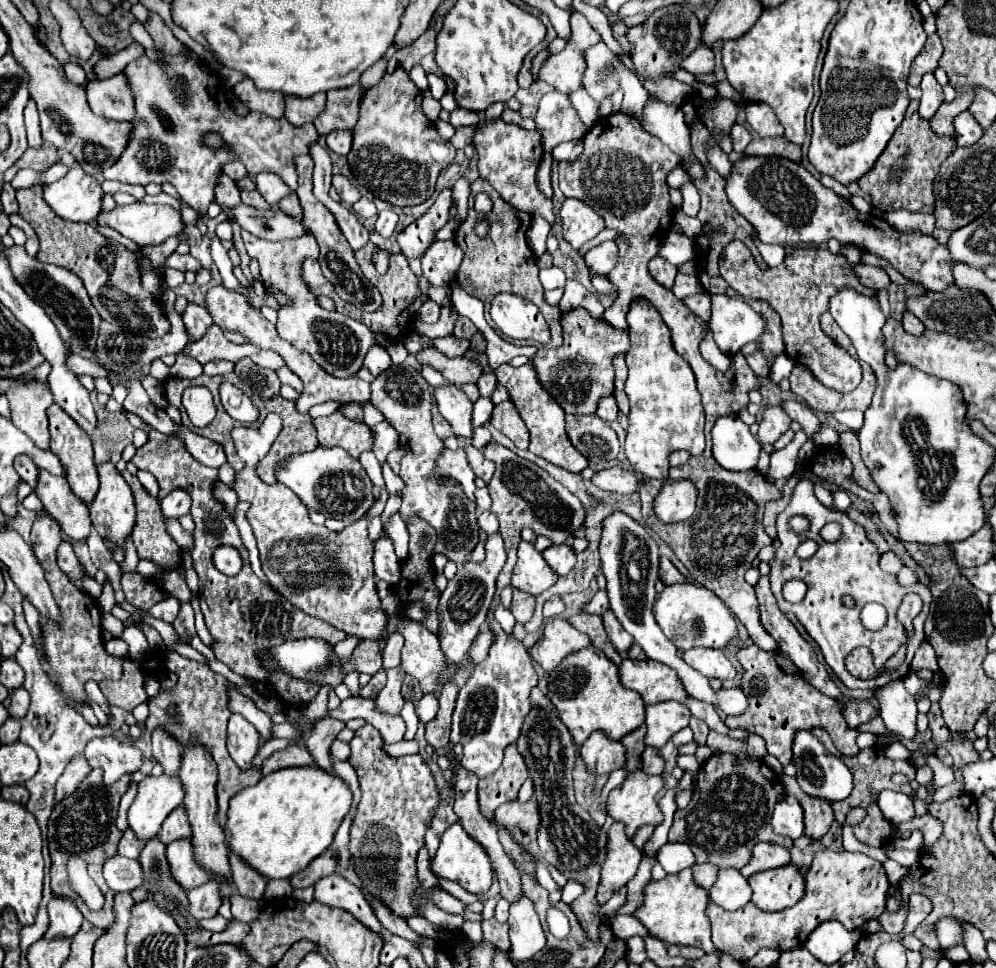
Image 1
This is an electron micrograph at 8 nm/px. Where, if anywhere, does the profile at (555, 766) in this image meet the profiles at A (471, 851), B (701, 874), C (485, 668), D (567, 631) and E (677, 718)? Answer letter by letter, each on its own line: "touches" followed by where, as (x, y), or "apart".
A: apart
B: apart
C: touches (523, 724)
D: apart
E: apart

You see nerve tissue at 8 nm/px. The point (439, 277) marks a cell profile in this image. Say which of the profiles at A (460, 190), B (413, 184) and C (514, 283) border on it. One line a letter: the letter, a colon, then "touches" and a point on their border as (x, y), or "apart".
A: apart
B: apart
C: touches (462, 255)

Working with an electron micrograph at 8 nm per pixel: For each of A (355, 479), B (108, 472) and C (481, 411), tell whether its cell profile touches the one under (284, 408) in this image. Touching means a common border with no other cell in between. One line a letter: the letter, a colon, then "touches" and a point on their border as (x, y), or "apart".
A: touches (288, 457)
B: apart
C: apart

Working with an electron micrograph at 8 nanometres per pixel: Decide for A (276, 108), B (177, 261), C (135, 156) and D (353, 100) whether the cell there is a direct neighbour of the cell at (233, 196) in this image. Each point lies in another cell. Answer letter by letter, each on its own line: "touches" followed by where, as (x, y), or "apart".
A: apart
B: apart
C: touches (215, 187)
D: apart

